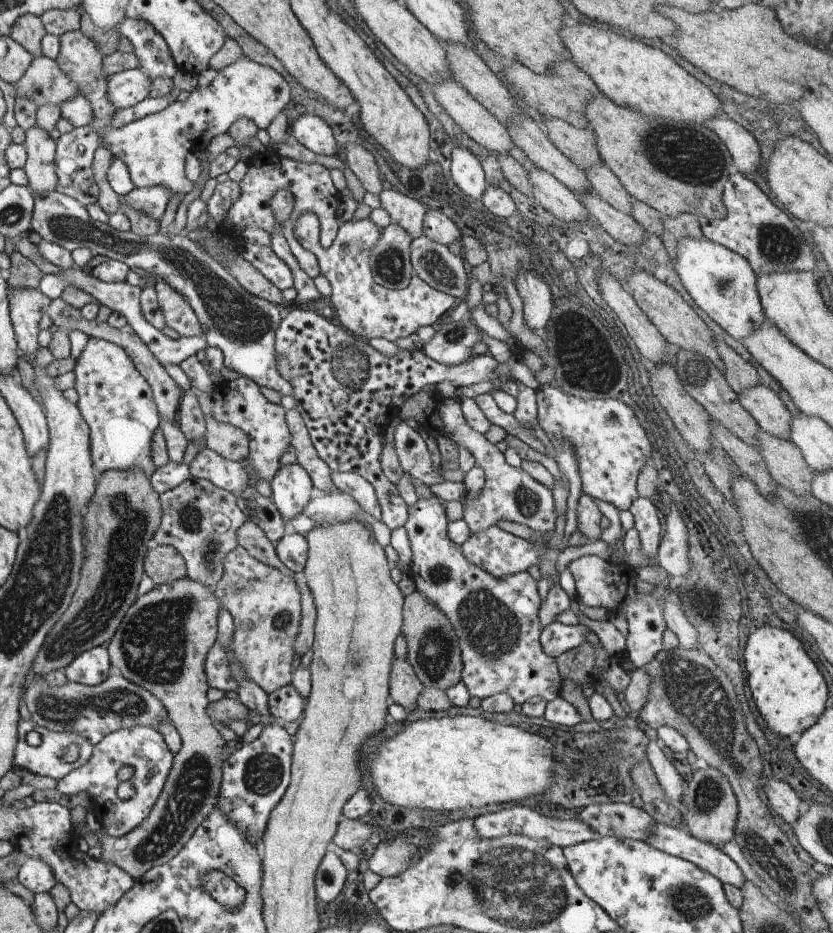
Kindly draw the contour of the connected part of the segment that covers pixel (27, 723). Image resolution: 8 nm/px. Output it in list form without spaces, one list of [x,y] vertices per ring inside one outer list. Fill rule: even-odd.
[[[21,719],[20,727],[17,729],[17,732],[20,734],[20,739],[17,741],[17,749],[14,754],[14,767],[39,776],[47,776],[57,780],[65,779],[65,777],[74,770],[89,763],[89,760],[93,756],[93,742],[76,732],[55,732],[54,730],[49,730],[48,728],[44,728],[44,726],[36,724],[36,722],[31,719]],[[32,730],[42,733],[42,743],[38,744],[38,746],[30,746],[26,741],[26,734]],[[70,744],[78,744],[78,746],[80,746],[80,756],[78,756],[78,760],[72,762],[72,764],[64,762],[64,752],[66,752],[66,748],[68,748]]]

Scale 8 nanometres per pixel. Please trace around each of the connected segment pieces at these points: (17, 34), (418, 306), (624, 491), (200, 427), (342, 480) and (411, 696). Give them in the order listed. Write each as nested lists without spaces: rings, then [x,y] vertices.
[[[34,14],[22,15],[16,22],[10,37],[26,48],[33,57],[44,56],[42,54],[42,40],[47,31],[41,22],[41,18]]]
[[[369,217],[364,220],[351,219],[342,224],[333,247],[320,248],[316,242],[310,250],[318,252],[321,274],[333,287],[330,290],[333,319],[354,336],[366,341],[382,338],[395,343],[398,338],[415,337],[422,326],[432,326],[440,316],[456,306],[456,298],[431,288],[416,274],[413,274],[407,288],[388,289],[377,284],[371,274],[369,257],[380,236],[382,231]]]
[[[549,385],[541,386],[536,392],[537,420],[550,441],[556,436],[566,436],[572,442],[585,495],[604,500],[618,510],[629,510],[639,498],[638,476],[648,465],[652,452],[650,440],[634,410],[612,398],[584,400]]]
[[[192,390],[184,392],[178,415],[180,416],[180,430],[188,442],[200,442],[206,437],[205,417]]]
[[[343,471],[333,472],[330,474],[330,478],[332,478],[335,490],[348,494],[351,498],[354,498],[368,514],[372,514],[372,516],[378,518],[378,520],[382,519],[375,490],[366,478],[355,473]]]
[[[394,658],[389,677],[389,696],[394,698],[394,702],[406,711],[415,710],[416,700],[423,688],[407,658]]]

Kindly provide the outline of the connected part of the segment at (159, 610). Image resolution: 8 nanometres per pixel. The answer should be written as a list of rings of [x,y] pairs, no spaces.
[[[187,576],[181,580],[160,584],[151,592],[140,596],[125,616],[121,627],[117,629],[116,635],[110,640],[107,649],[111,665],[120,670],[123,678],[158,698],[167,711],[169,720],[182,736],[182,751],[174,755],[169,780],[148,819],[141,827],[134,828],[134,831],[125,836],[115,838],[106,835],[100,838],[102,840],[100,860],[122,868],[133,880],[141,879],[152,868],[173,860],[174,856],[177,856],[178,852],[193,839],[197,829],[209,819],[210,812],[217,807],[217,800],[220,798],[220,780],[224,779],[222,748],[227,742],[224,742],[222,734],[212,726],[210,718],[206,718],[208,678],[205,674],[205,660],[208,658],[209,649],[217,643],[220,616],[221,604],[214,589]]]

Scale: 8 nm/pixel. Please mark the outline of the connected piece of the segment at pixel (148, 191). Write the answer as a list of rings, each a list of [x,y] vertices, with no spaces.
[[[164,186],[147,187],[144,189],[134,189],[124,200],[130,208],[134,208],[136,212],[144,212],[150,218],[160,220],[172,198],[172,192],[168,192],[168,188]]]

